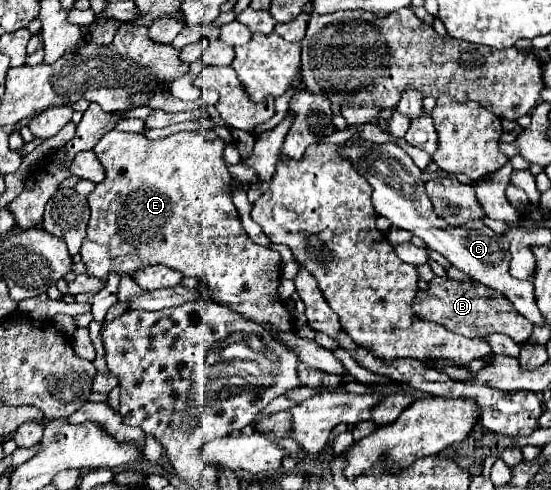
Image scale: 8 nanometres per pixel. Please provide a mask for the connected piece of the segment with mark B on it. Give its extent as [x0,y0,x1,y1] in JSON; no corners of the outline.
[412,276,532,344]

